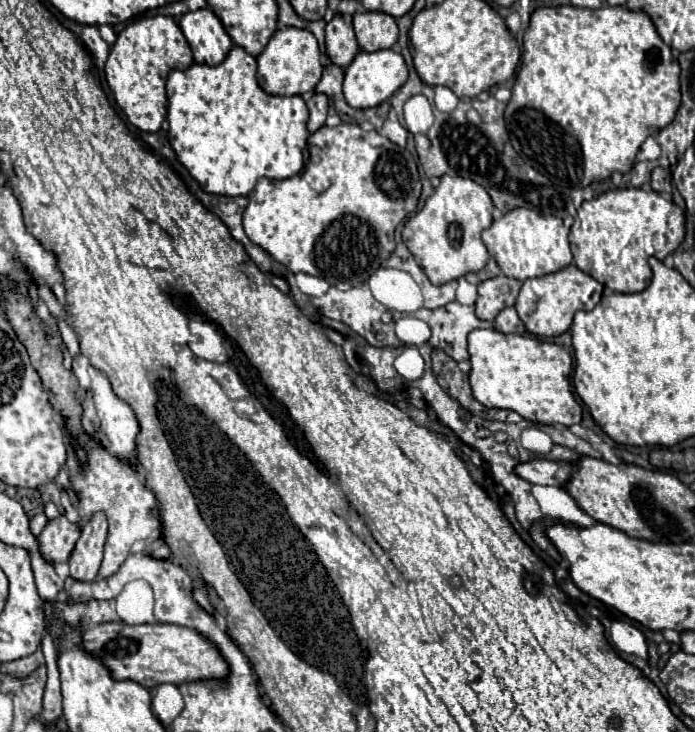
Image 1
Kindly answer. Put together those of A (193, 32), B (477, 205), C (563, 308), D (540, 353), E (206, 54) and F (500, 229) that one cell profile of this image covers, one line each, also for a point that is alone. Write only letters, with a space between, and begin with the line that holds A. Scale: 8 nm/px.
A E
B
C
D
F

